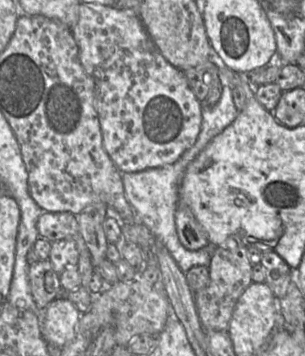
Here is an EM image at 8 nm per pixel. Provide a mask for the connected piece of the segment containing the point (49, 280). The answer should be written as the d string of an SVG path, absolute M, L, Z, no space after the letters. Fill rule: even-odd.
M48 259L31 264L28 278L32 297L39 308L46 308L63 292L59 273Z

